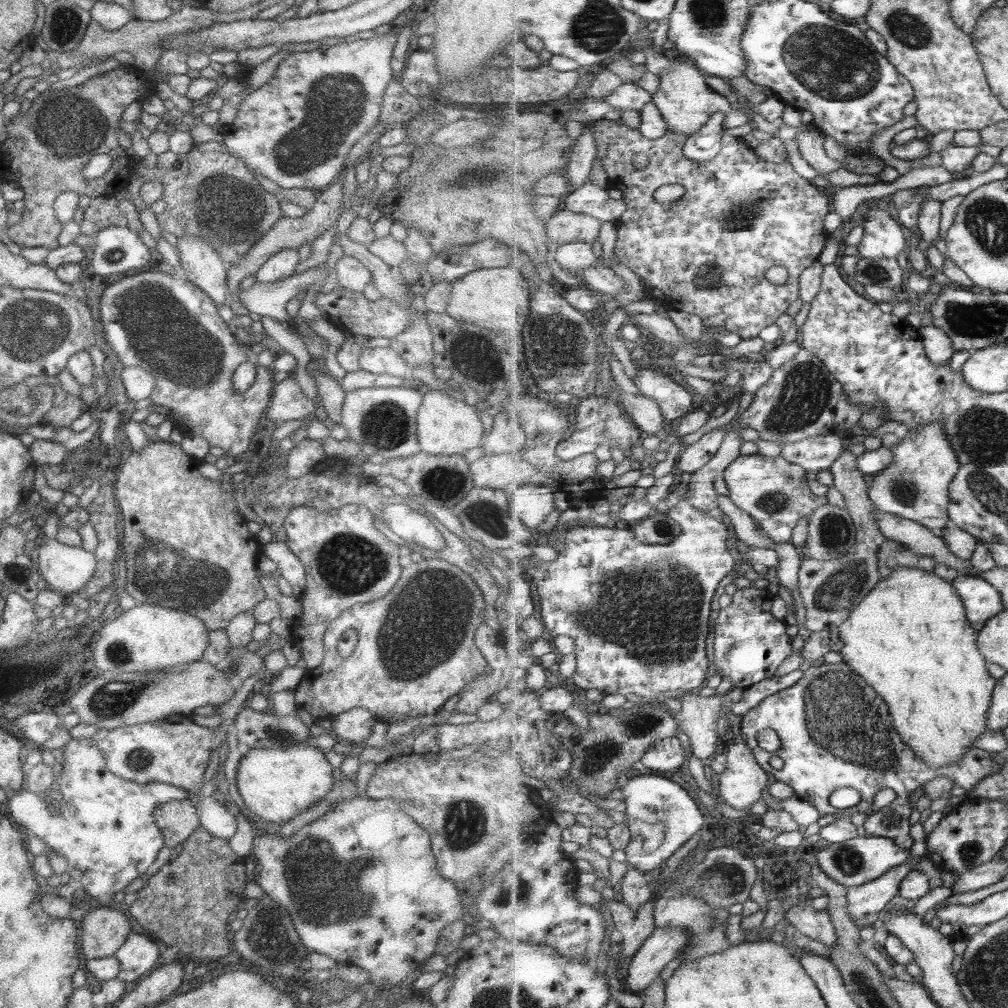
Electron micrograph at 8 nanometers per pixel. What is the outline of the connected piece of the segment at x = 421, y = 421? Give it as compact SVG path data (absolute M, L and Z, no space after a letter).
M422 390L421 406L415 413L416 436L419 450L432 456L462 455L466 451L480 445L484 430L474 406L453 399L448 392Z

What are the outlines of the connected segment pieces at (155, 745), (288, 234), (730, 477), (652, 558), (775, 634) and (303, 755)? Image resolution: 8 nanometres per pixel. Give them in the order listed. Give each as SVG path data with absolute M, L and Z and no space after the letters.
M241 682L234 694L218 707L221 723L214 729L196 726L189 715L179 714L179 724L160 719L112 730L99 729L90 739L103 755L106 769L116 777L140 785L149 782L168 784L194 795L204 784L203 771L209 760L209 750L225 740L227 727L233 723L238 706L252 694L252 686L249 692L247 690L249 688L245 688Z
M342 182L336 184L329 184L318 191L314 203L311 208L308 208L305 214L301 217L284 217L274 222L274 225L267 230L263 237L255 241L255 244L238 260L238 262L231 262L227 264L226 269L226 285L229 291L229 300L227 304L232 310L232 313L239 317L248 314L248 310L241 304L238 299L239 282L245 277L253 275L256 270L273 254L281 250L297 250L299 246L305 243L311 243L319 235L323 234L325 230L334 227L341 212L345 209L342 207L341 200L343 200L343 192L341 191Z
M758 452L750 456L739 456L724 473L729 498L741 510L754 516L768 535L776 542L790 542L794 529L803 517L811 517L819 507L830 504L826 496L817 496L809 488L809 479L815 479L803 466L787 462L783 456L775 458Z
M687 495L676 504L669 515L674 518L683 529L683 534L673 539L668 545L650 545L641 542L632 528L621 529L613 525L596 526L592 523L580 523L577 526L569 526L563 528L562 547L555 554L548 555L539 545L524 551L519 555L508 555L503 558L507 560L505 564L509 564L509 560L513 560L511 568L519 569L526 575L535 587L538 598L538 615L545 623L549 637L554 636L570 636L574 639L574 653L577 657L577 670L572 676L573 683L579 688L586 690L600 690L604 695L618 694L623 700L628 700L635 705L643 706L651 704L664 704L669 698L679 699L687 693L696 692L704 686L707 681L707 672L711 668L711 660L707 656L707 636L709 636L709 620L711 620L711 602L713 596L721 584L721 580L733 571L737 566L737 559L733 558L733 552L729 552L729 528L723 524L721 519L715 518L710 514L701 512L699 508L695 508Z
M743 588L729 606L719 610L714 625L713 662L721 677L731 679L732 686L747 689L765 678L773 678L779 666L793 654L787 624L772 613L774 597L766 588Z
M311 743L281 748L250 748L236 768L235 782L243 804L269 825L287 822L321 800L332 787L332 767L323 752Z

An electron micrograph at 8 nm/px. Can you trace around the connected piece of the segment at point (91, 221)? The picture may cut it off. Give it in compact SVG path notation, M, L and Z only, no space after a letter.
M97 197L90 200L83 210L83 219L79 226L79 234L95 236L103 227L125 226L125 214L109 204L106 197Z

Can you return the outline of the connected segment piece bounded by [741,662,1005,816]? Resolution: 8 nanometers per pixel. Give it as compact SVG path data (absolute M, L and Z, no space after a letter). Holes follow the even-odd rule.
M824 662L822 665L811 667L809 670L804 672L804 677L801 678L801 680L799 680L795 686L790 686L785 690L781 690L781 692L777 692L777 694L767 696L767 698L765 698L765 700L763 700L763 702L757 706L757 708L753 708L753 710L743 716L741 721L741 733L746 736L747 742L753 749L755 756L758 758L759 764L772 776L773 780L785 782L785 784L792 786L795 789L796 796L817 808L820 816L825 814L837 814L837 809L831 808L830 806L830 796L833 794L833 792L839 790L840 788L856 788L859 792L861 792L861 802L857 806L853 806L853 810L855 810L855 812L864 813L868 808L873 806L873 802L875 802L875 794L877 794L879 790L883 790L883 788L891 788L896 793L896 798L893 801L896 805L906 805L907 802L909 802L909 796L911 796L915 790L919 790L921 786L926 785L930 780L935 780L935 778L939 778L940 776L948 776L956 784L956 786L962 787L968 792L972 791L974 787L976 787L982 780L985 780L985 778L988 776L995 774L996 772L1000 772L1005 765L997 764L995 758L991 756L990 752L974 746L973 748L968 748L968 751L964 754L964 757L961 760L955 761L953 764L940 766L939 768L929 766L920 756L918 756L918 754L915 754L915 751L910 746L907 746L906 742L903 742L902 736L894 727L894 718L891 718L891 708L887 706L887 703L885 703L883 698L879 698L879 692L877 692L877 690L875 690L865 678L863 678L860 674L857 674L855 670L853 670L846 662L834 664ZM765 728L771 728L776 731L776 734L781 740L781 749L772 753L767 752L767 750L763 750L763 748L759 746L759 742L757 742L757 734L759 734L761 730L765 730ZM771 756L778 756L783 760L784 765L781 769L777 770L777 768L771 767L771 764L769 764Z

